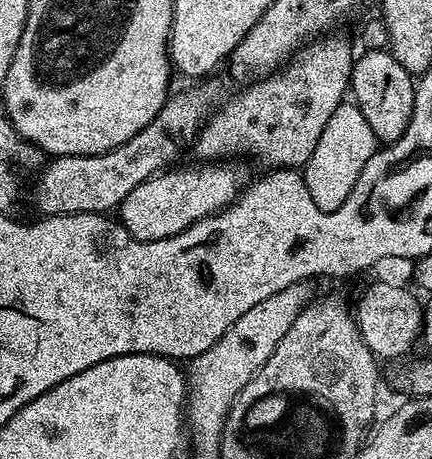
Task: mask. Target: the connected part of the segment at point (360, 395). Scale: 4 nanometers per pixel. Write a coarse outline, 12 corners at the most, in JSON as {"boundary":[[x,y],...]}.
{"boundary":[[302,309],[238,409],[271,390],[306,389],[347,436],[375,420],[374,354],[351,310]]}

